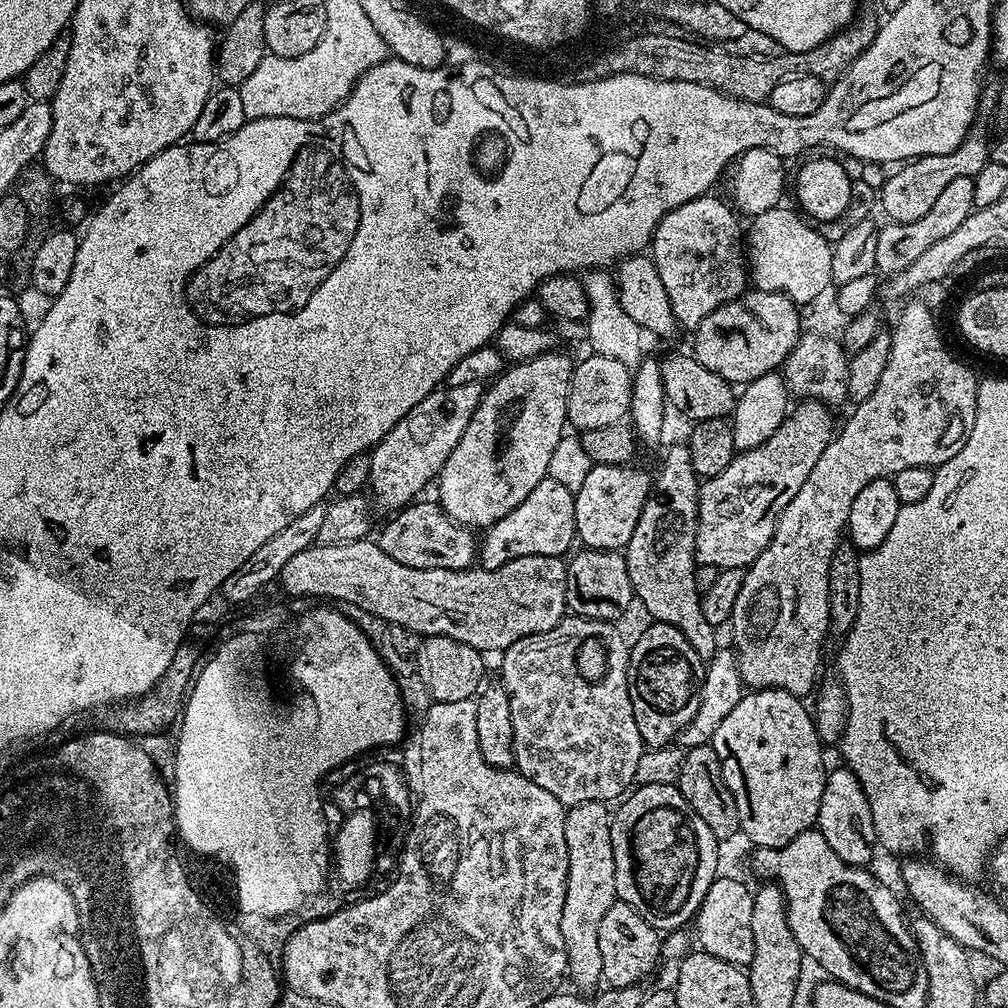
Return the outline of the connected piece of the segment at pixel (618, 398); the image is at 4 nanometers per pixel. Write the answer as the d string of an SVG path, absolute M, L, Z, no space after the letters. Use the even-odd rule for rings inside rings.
M588 354L581 364L579 361L572 369L568 391L568 424L585 432L621 423L632 407L633 379L633 373L617 359Z

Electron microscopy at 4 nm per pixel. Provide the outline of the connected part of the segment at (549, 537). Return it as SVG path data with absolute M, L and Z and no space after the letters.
M549 478L538 482L538 486L534 486L534 490L530 490L530 494L526 494L526 498L522 498L522 502L518 502L518 506L514 506L514 510L510 510L510 514L506 514L506 518L494 522L491 528L483 533L484 540L482 536L478 544L479 567L485 570L498 570L498 566L506 566L506 562L523 556L563 557L564 551L571 546L572 540L574 544L577 539L576 519L574 518L575 501L576 497L573 492L566 489L561 483Z

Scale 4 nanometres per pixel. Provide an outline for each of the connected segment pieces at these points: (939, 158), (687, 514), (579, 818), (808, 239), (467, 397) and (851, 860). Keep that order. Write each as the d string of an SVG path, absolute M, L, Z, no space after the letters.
M988 83L981 89L979 104L976 107L975 120L968 131L968 137L958 146L958 149L946 155L919 156L905 163L898 172L893 172L880 190L880 206L883 206L889 221L902 224L914 223L934 206L938 195L944 187L956 177L975 178L983 166L990 162L990 142L987 142L990 119L995 119L996 102L1000 93L999 83Z
M687 443L670 445L660 469L654 472L652 490L622 555L628 564L635 599L644 603L645 610L652 615L651 619L662 624L673 624L682 630L686 642L694 646L701 660L708 662L717 655L718 632L702 615L702 592L696 587L696 519L700 485L701 481L690 462Z
M595 800L569 807L566 812L566 850L570 854L566 902L562 906L562 942L568 959L567 975L580 988L592 988L602 980L602 954L598 950L598 926L606 910L617 900L612 849L612 816L607 803Z
M777 206L751 219L746 234L748 272L753 287L762 292L780 292L797 304L807 304L831 287L832 246L797 211Z
M480 382L453 388L441 386L422 398L422 402L418 402L418 406L414 406L414 410L410 410L410 414L406 414L390 434L386 434L386 438L376 443L370 452L368 479L374 504L376 499L378 507L385 508L388 514L395 514L419 497L416 495L427 486L428 480L430 484L439 477L446 458L458 444L458 438L462 438L485 391L485 385Z
M846 766L839 767L834 771L831 769L825 777L819 814L816 815L816 828L840 861L852 867L867 867L871 865L874 850L876 851L876 831L869 799L857 776Z

